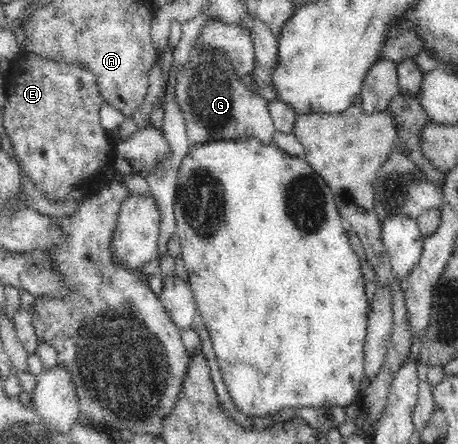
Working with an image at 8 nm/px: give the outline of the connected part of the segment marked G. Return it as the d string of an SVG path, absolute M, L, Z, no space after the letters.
M192 47L188 63L176 77L176 103L185 120L185 135L192 146L246 137L268 143L276 133L267 99L259 92L249 91L235 72L231 57L214 48Z

